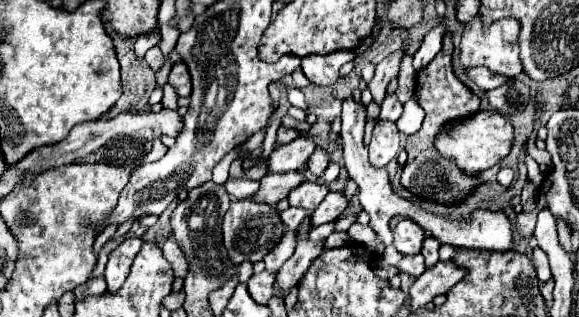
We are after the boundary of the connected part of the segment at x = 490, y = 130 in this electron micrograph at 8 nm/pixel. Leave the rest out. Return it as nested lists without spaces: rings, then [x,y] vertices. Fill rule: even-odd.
[[[476,112],[468,118],[452,120],[438,132],[434,140],[434,148],[470,176],[494,166],[510,152],[510,146],[512,146],[512,126],[498,112]]]

